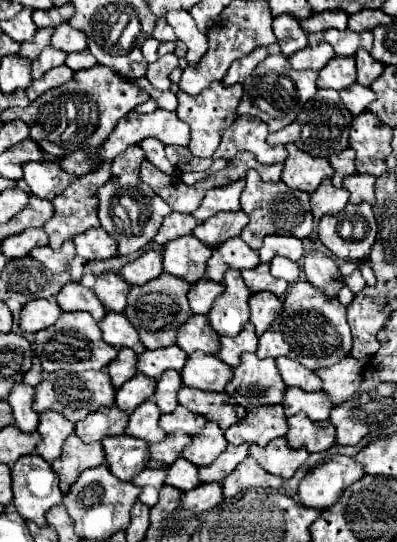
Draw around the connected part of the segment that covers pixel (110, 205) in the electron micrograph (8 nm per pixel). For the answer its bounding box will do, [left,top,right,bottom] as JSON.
[99,146,173,256]

